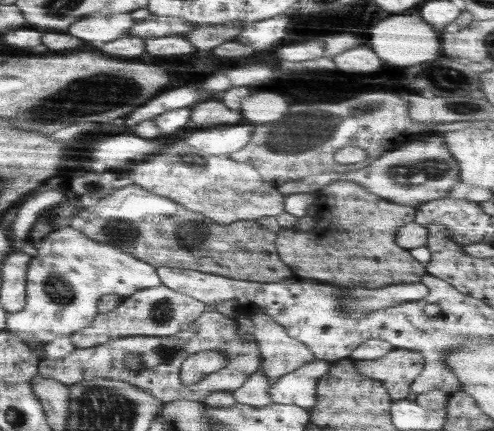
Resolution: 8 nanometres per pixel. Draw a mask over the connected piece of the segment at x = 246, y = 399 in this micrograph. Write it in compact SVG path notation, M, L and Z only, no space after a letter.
M256 369L242 383L240 388L231 391L233 397L240 404L247 404L255 407L266 407L272 404L269 393L271 382L261 369Z

